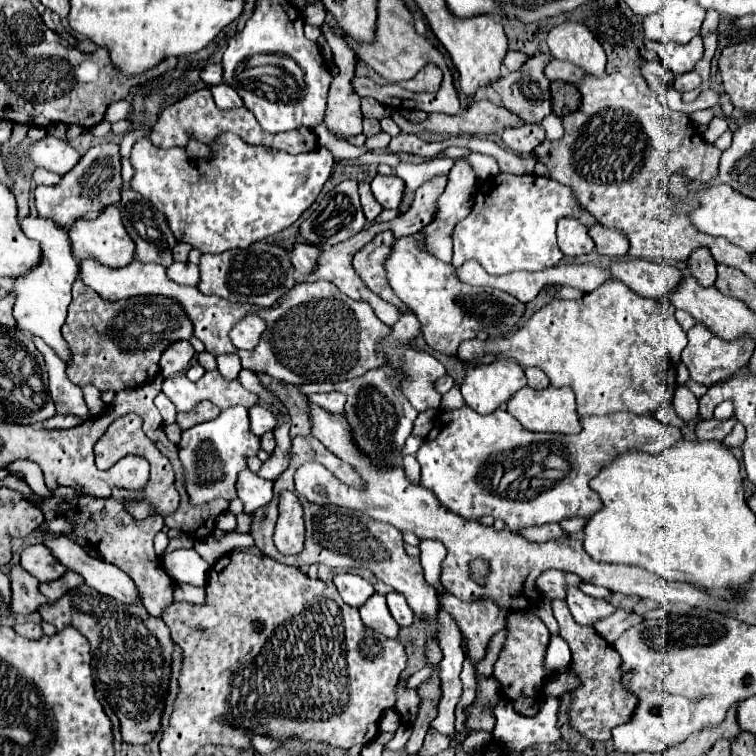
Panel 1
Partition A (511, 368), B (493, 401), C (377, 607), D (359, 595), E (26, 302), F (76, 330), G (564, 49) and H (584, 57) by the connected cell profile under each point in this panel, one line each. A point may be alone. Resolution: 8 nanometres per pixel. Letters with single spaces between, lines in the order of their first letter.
A B
C
D
E
F
G H

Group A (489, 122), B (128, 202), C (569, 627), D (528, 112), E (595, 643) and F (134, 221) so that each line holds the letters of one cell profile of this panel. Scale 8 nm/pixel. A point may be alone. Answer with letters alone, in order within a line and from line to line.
A
B F
C E
D

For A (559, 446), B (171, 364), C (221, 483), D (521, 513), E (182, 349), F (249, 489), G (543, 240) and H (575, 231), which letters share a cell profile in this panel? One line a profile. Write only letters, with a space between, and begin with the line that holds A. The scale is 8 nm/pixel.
A D
B E
C
F
G
H

